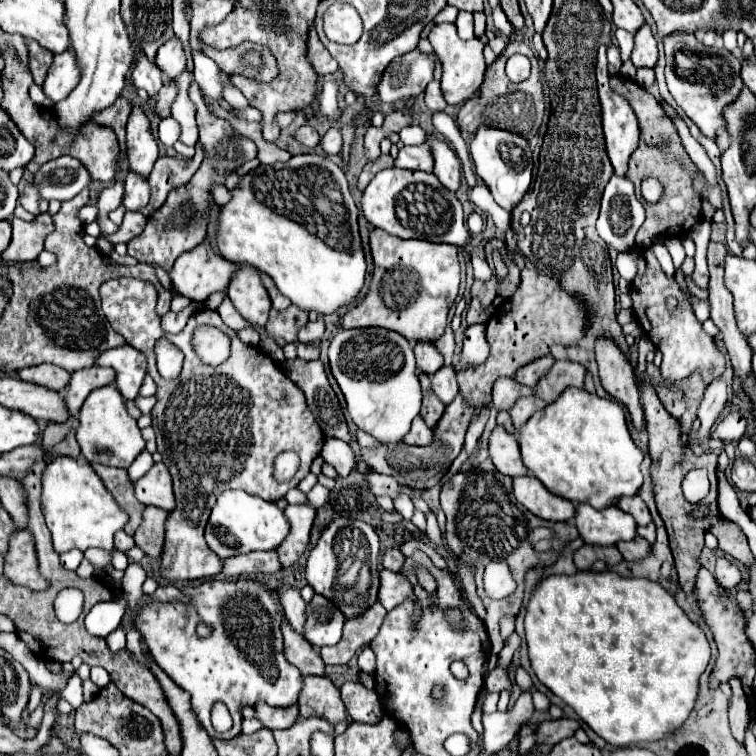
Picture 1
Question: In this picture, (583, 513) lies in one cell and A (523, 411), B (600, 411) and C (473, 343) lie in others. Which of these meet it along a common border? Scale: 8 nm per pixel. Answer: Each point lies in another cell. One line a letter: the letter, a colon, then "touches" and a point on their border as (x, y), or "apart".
A: apart
B: touches (596, 507)
C: apart

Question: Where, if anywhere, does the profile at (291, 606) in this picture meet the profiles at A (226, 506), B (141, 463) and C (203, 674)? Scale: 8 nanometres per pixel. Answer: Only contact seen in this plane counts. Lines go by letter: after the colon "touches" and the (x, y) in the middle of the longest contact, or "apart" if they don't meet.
A: apart
B: apart
C: touches (279, 602)

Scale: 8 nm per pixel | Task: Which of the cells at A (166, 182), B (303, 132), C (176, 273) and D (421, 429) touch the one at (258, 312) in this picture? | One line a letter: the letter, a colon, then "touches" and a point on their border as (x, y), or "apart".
A: apart
B: apart
C: touches (230, 279)
D: apart

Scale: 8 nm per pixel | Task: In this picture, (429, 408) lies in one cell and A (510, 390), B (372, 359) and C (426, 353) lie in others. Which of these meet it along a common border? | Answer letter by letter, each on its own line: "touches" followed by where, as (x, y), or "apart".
A: apart
B: touches (421, 393)
C: touches (424, 372)

